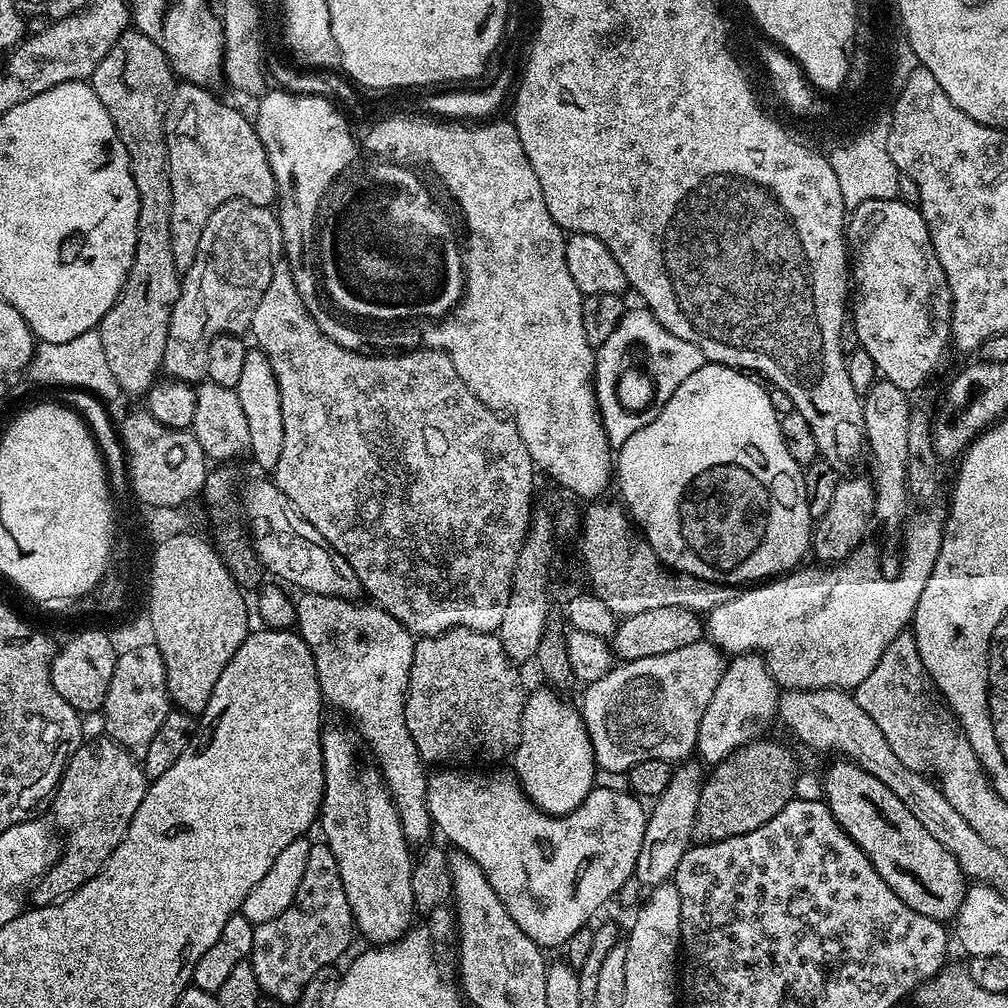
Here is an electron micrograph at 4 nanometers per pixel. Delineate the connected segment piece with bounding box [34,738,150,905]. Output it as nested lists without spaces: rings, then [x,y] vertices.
[[[110,739],[81,743],[79,750],[69,756],[50,800],[55,827],[68,835],[68,844],[66,840],[56,863],[35,881],[37,905],[63,900],[104,869],[104,863],[122,842],[149,783],[141,761]]]

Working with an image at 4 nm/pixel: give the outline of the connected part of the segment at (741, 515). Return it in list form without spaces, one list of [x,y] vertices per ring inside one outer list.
[[[706,362],[701,368],[694,370],[694,374],[690,374],[690,378],[686,378],[686,382],[682,382],[682,386],[674,390],[674,394],[670,394],[658,418],[654,418],[654,422],[646,422],[642,430],[630,434],[630,438],[626,438],[626,442],[615,453],[614,480],[617,485],[620,483],[621,498],[619,499],[623,507],[638,525],[639,531],[654,550],[654,554],[658,554],[660,561],[673,572],[690,574],[703,580],[723,582],[729,586],[752,586],[801,567],[803,560],[800,559],[804,555],[806,557],[809,555],[814,517],[810,514],[810,506],[806,502],[804,468],[798,462],[794,462],[794,458],[790,458],[790,450],[786,450],[786,442],[782,442],[780,417],[777,416],[770,402],[768,388],[759,379],[745,374],[739,368],[727,368],[724,364]]]

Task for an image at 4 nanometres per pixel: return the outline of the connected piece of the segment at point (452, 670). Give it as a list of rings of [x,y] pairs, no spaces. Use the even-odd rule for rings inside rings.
[[[451,628],[441,636],[419,637],[414,646],[414,658],[410,662],[410,678],[408,679],[408,693],[406,694],[406,726],[410,730],[410,738],[414,738],[414,746],[418,746],[420,759],[428,766],[492,766],[499,760],[513,755],[520,741],[520,727],[522,726],[522,710],[526,699],[526,687],[520,677],[521,669],[506,654],[499,635],[490,632],[479,632],[469,628]]]

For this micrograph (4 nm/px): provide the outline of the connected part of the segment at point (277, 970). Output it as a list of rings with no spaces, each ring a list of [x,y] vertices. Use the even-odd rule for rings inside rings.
[[[313,843],[298,894],[294,894],[286,914],[254,927],[250,963],[261,993],[273,996],[280,1004],[294,1005],[301,999],[306,984],[317,979],[327,964],[334,963],[351,946],[352,936],[354,921],[350,902],[346,902],[346,890],[342,890],[338,862],[334,862],[327,843]]]

